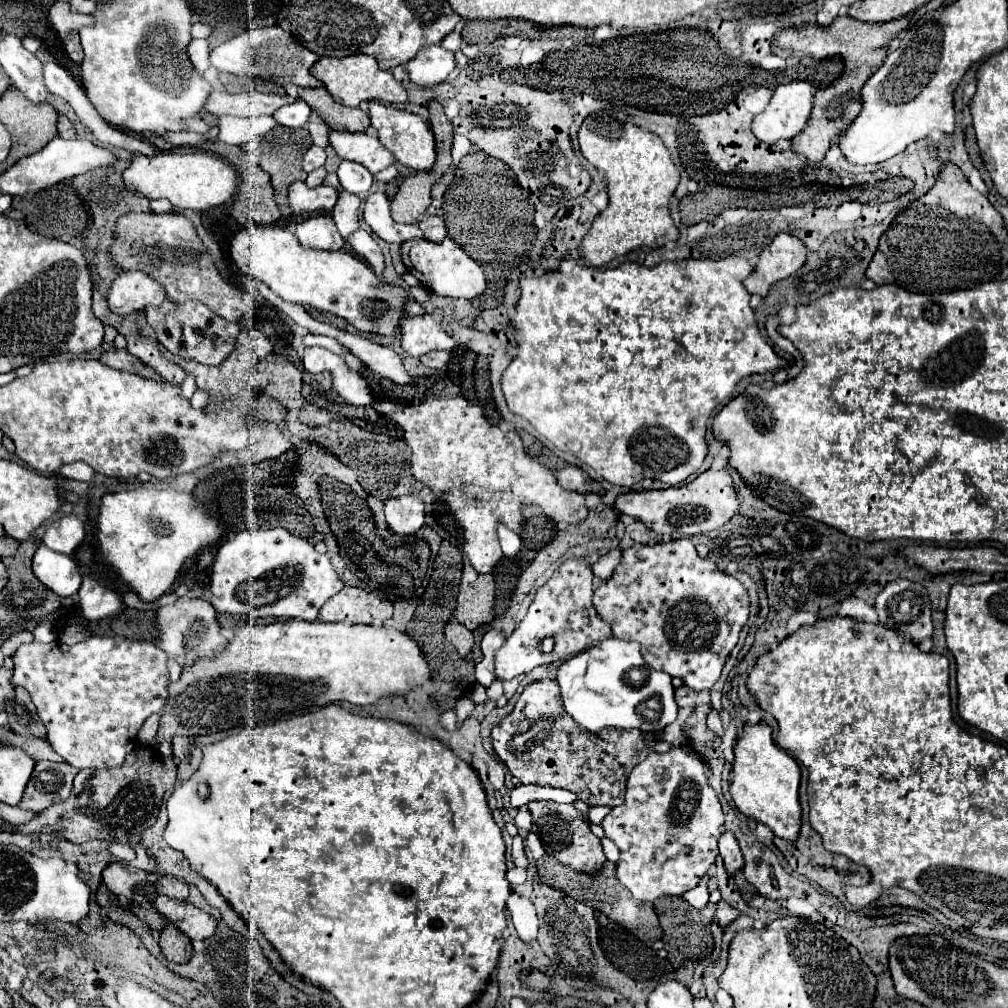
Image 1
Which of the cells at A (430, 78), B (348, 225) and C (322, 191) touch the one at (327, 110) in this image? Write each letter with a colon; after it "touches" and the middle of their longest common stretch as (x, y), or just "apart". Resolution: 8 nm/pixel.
A: apart
B: apart
C: apart

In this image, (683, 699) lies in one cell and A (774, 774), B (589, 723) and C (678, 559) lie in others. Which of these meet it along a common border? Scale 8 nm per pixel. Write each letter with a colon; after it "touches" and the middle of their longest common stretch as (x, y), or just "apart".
A: apart
B: touches (676, 702)
C: touches (695, 688)

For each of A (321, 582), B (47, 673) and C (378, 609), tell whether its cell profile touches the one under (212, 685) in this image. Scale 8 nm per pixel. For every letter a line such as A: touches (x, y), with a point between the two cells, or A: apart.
A: touches (297, 618)
B: touches (167, 698)
C: touches (360, 624)

